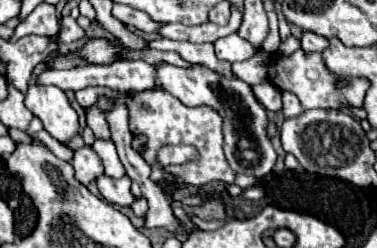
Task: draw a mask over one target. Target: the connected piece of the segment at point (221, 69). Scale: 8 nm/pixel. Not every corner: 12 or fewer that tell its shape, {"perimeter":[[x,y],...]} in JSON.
{"perimeter":[[157,38],[157,50],[173,50],[185,62],[203,64],[213,72],[235,78],[231,62],[215,56],[211,42],[191,44]]}

